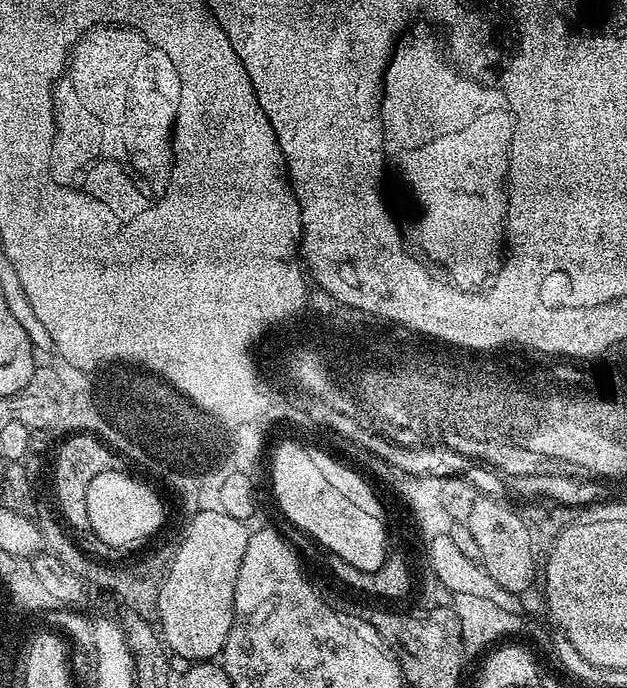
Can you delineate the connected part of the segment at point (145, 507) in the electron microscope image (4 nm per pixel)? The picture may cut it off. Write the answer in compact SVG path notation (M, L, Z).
M124 470L98 474L94 482L90 482L90 490L86 490L86 514L90 514L90 532L104 544L112 548L128 548L131 544L147 541L148 536L160 530L160 504L154 502L150 486L143 480L135 480L127 476Z

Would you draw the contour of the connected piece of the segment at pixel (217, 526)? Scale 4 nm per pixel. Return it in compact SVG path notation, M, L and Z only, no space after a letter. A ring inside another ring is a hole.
M224 512L214 516L205 514L191 525L186 538L178 540L175 545L176 553L172 556L172 565L170 562L164 573L155 613L160 618L158 632L173 657L181 656L184 662L212 662L223 653L226 638L236 618L234 594L238 570L242 566L242 554L246 554L246 542L250 535L250 528L247 527L249 525L245 521L232 518Z

